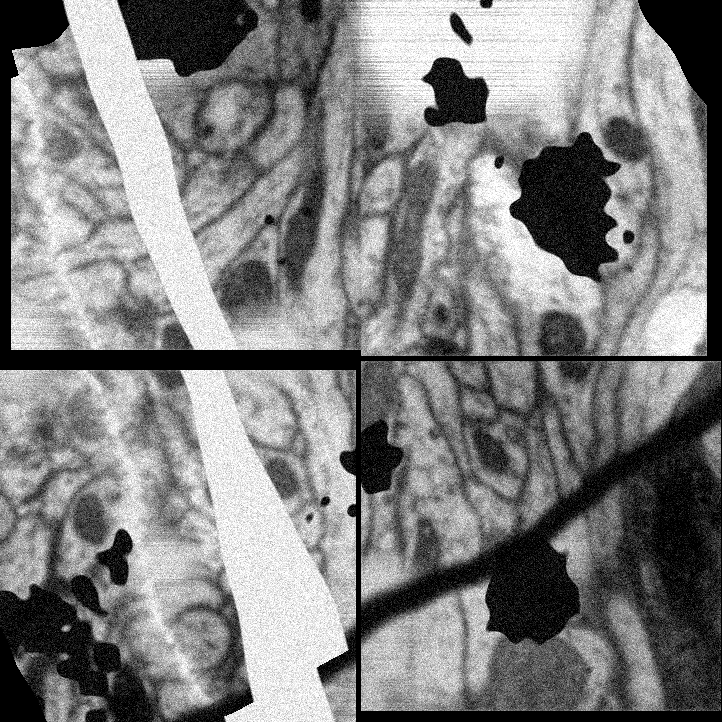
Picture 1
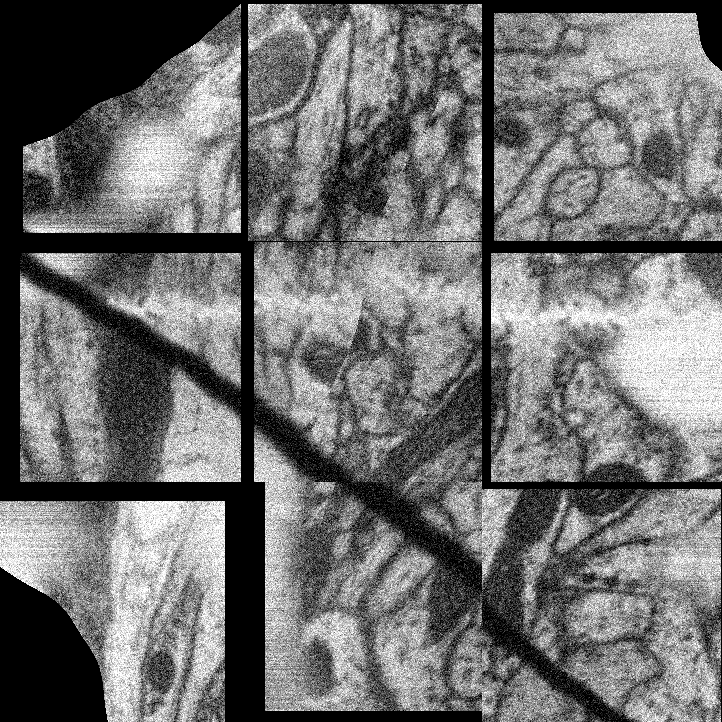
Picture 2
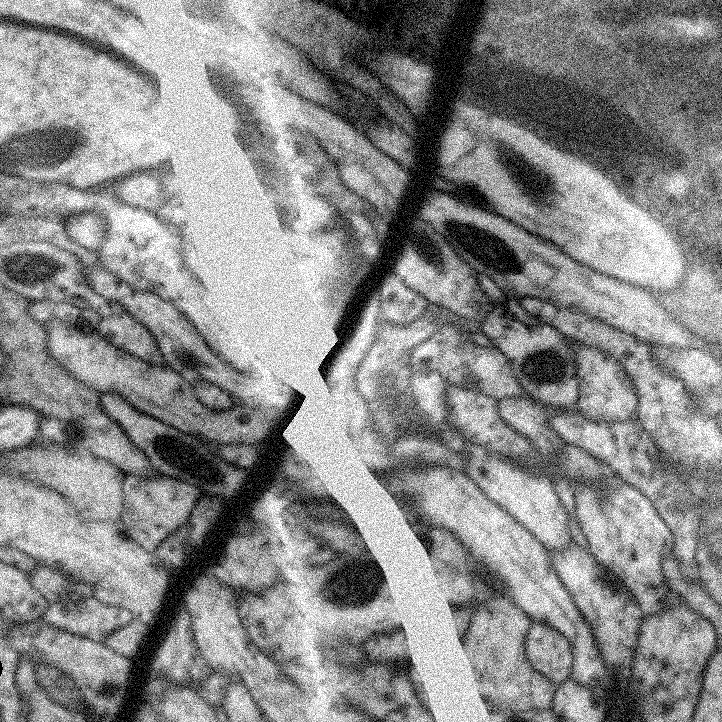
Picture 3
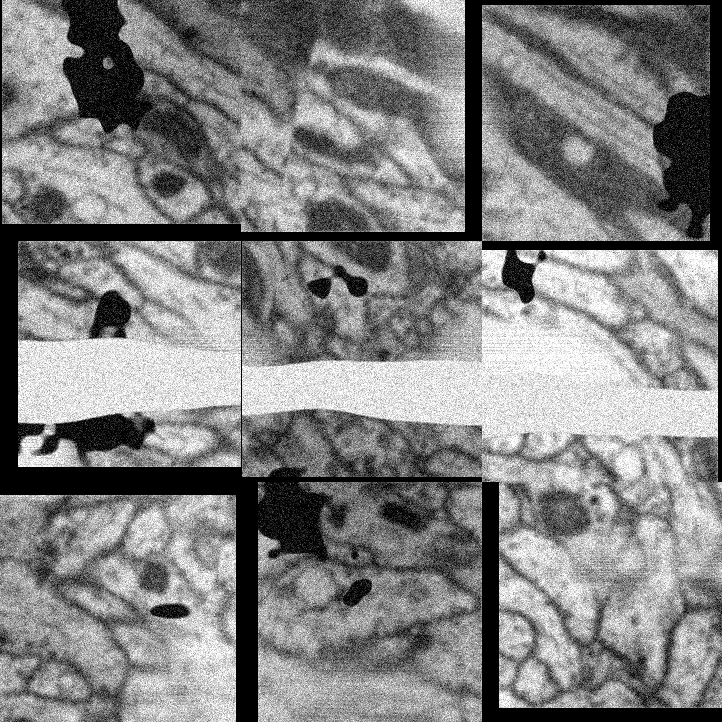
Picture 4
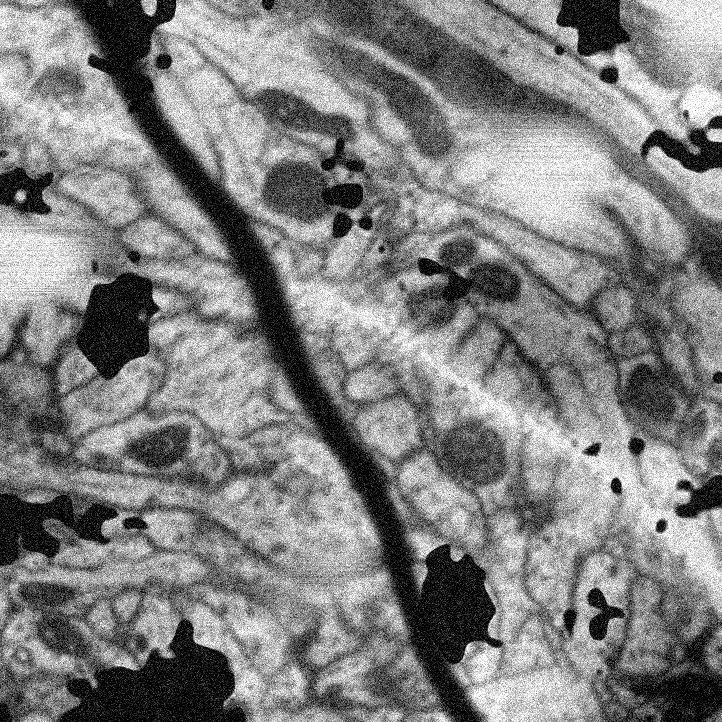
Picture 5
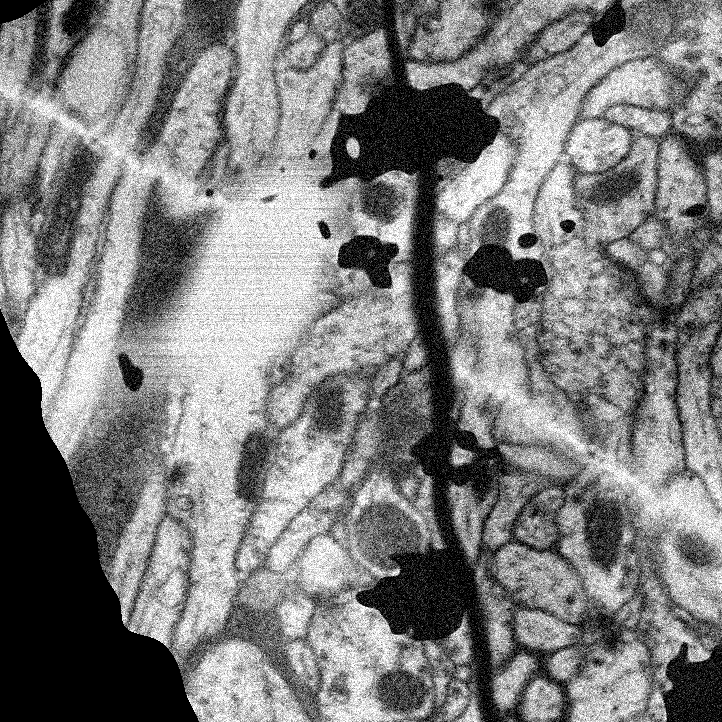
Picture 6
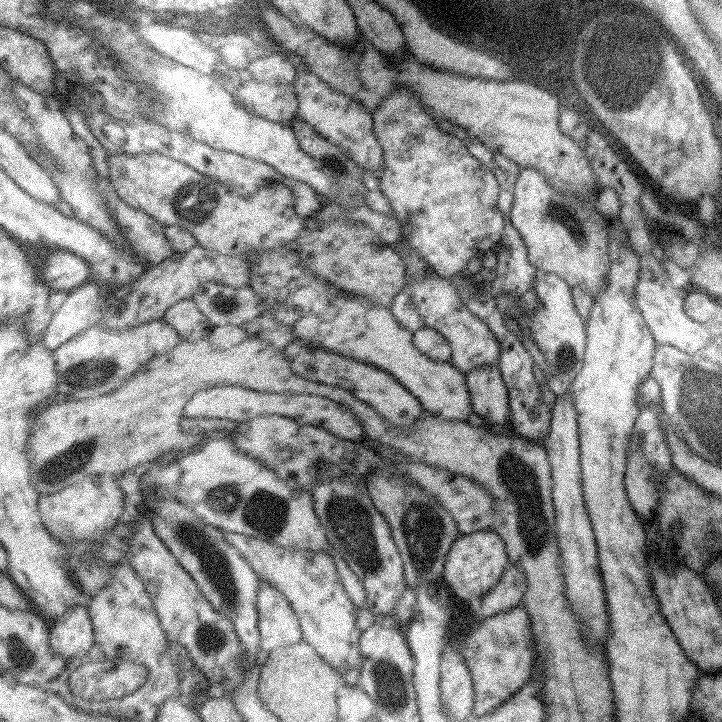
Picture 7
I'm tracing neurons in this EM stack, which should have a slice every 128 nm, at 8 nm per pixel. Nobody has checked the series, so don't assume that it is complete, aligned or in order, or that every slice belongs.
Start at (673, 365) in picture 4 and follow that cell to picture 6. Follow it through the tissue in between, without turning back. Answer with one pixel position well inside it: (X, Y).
(302, 55)

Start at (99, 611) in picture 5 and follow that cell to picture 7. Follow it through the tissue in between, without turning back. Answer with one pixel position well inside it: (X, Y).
(72, 637)

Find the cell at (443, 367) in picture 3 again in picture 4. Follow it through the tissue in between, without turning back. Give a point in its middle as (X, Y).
(574, 473)

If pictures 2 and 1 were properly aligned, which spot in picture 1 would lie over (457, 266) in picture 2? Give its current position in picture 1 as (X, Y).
(398, 523)

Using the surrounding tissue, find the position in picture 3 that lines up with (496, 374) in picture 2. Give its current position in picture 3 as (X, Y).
(416, 454)

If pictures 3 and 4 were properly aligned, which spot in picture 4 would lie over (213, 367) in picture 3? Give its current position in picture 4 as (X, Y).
(183, 296)

